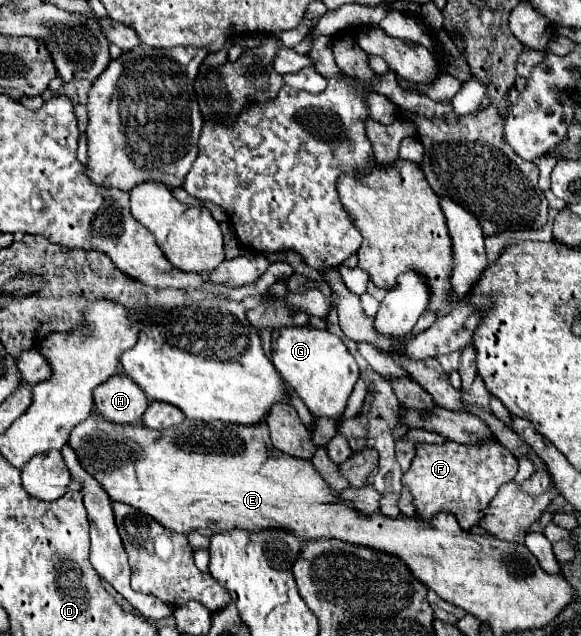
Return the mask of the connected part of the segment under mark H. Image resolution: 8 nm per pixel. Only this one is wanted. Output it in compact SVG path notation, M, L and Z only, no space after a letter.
M115 374L93 390L95 408L115 424L133 424L147 410L145 392L125 374Z

